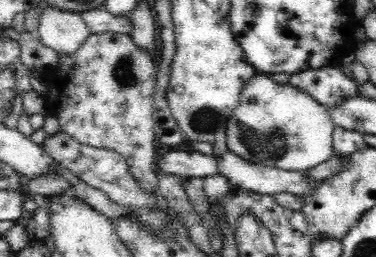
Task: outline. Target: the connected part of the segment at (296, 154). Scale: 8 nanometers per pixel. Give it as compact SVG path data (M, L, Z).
M252 76L240 88L239 105L226 126L228 151L240 158L287 171L304 172L333 154L334 121L329 110L291 84L276 84L268 76Z

